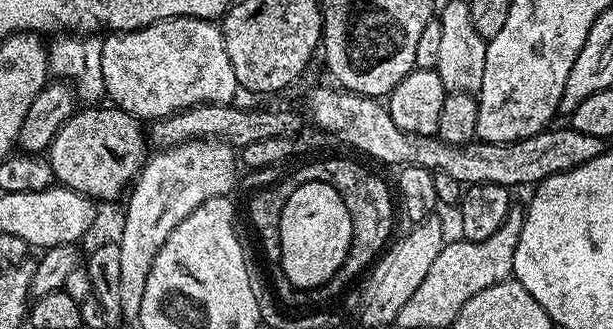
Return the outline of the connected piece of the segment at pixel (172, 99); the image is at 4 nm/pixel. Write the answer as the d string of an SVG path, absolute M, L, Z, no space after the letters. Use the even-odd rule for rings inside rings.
M165 18L161 22L152 22L138 30L127 30L124 32L113 32L103 41L103 80L105 81L105 93L108 101L119 110L126 110L138 120L156 120L166 118L168 114L177 114L192 106L223 106L234 101L233 98L239 94L235 68L231 68L231 56L227 56L227 44L225 37L221 34L221 27L216 21L208 18Z

